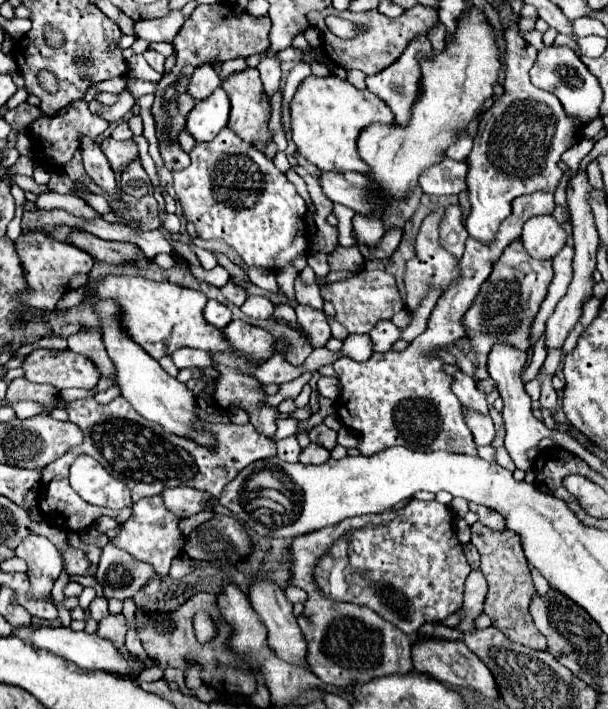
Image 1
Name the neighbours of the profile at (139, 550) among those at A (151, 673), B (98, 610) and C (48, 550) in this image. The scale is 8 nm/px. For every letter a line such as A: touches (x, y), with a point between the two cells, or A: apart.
A: apart
B: apart
C: apart

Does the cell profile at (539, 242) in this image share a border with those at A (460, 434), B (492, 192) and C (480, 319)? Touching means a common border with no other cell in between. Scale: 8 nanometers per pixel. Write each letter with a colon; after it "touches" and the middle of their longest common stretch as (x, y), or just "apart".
A: touches (531, 217)
B: apart
C: touches (530, 254)

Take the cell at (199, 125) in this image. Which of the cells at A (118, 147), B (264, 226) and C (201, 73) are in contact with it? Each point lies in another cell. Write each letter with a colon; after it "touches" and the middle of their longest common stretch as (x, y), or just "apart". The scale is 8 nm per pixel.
A: apart
B: touches (213, 137)
C: touches (209, 95)

